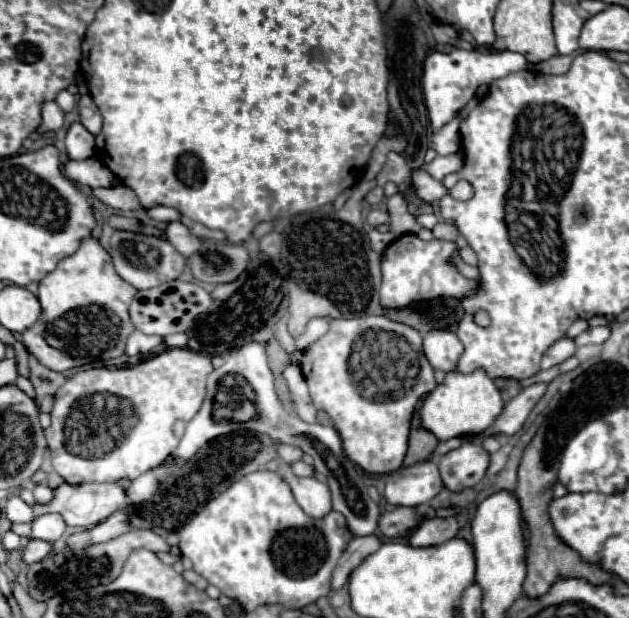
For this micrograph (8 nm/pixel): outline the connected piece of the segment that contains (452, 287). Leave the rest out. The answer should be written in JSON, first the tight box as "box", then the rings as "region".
{"box":[380,235,476,309],"region":[[[416,235],[398,237],[384,253],[382,253],[382,289],[380,289],[380,305],[384,309],[398,309],[412,301],[424,301],[434,297],[464,297],[476,291],[476,281],[466,279],[458,273],[454,265],[454,251],[458,251],[456,243],[450,241],[422,241]]]}

